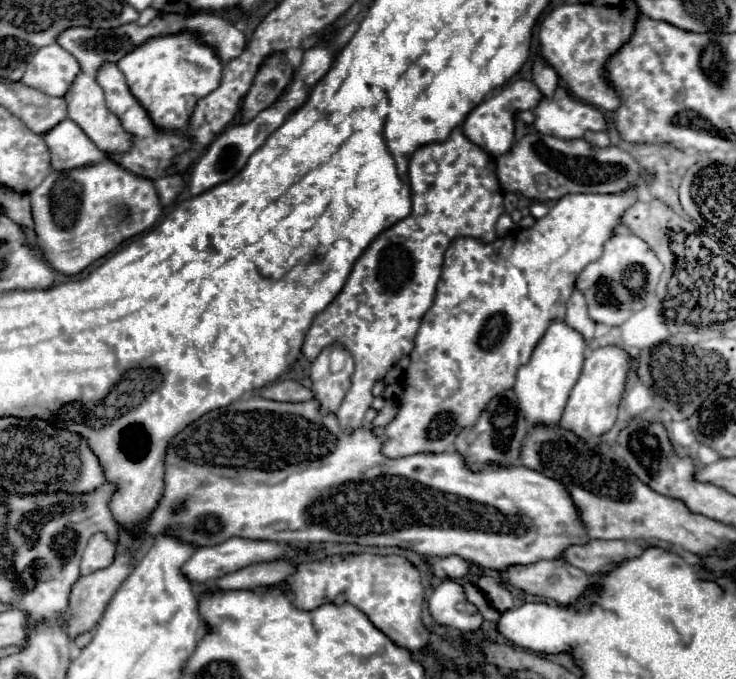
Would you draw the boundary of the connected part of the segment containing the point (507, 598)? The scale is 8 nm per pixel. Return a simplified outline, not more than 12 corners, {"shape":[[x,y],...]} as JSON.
{"shape":[[480,575],[474,585],[496,611],[514,607],[514,595],[496,575]]}

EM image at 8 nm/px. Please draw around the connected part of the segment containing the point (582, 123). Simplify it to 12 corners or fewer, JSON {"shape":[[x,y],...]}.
{"shape":[[562,87],[544,97],[532,127],[560,139],[606,131],[604,115]]}

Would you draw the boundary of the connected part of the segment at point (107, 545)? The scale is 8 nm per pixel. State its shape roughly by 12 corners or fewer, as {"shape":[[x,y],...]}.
{"shape":[[96,533],[82,555],[80,575],[110,567],[116,545]]}

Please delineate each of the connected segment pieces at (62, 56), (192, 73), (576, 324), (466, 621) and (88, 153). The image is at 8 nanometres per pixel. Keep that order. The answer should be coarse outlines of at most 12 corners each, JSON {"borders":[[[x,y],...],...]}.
{"borders":[[[54,43],[36,51],[22,83],[64,97],[78,59]],[[194,31],[150,37],[116,65],[154,127],[190,129],[218,89]],[[574,289],[568,301],[566,325],[586,341],[594,339],[584,295]],[[444,579],[428,599],[438,625],[478,631],[484,617],[458,581]],[[70,119],[42,139],[52,169],[108,159]]]}

